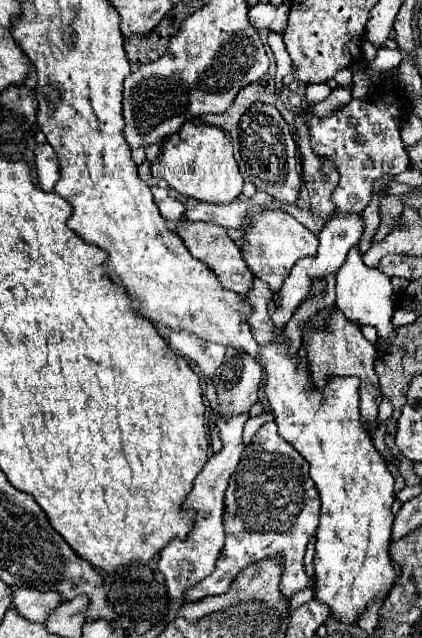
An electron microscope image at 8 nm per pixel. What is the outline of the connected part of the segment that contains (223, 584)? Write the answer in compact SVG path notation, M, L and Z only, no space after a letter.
M274 421L264 423L244 449L236 473L230 477L224 505L224 553L214 573L192 585L184 593L184 601L200 601L208 595L226 593L242 569L266 557L274 557L282 565L282 597L290 599L298 591L314 585L314 577L308 577L304 571L304 551L318 529L320 497L308 475L308 461L278 435Z

